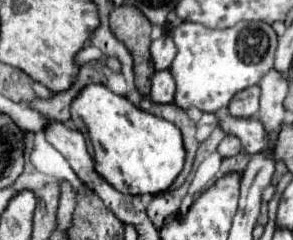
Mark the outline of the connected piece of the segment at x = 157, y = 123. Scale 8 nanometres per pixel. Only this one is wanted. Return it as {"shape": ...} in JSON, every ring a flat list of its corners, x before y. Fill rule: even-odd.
{"shape":[[89,84,71,104,71,114,81,118,95,148,97,172,115,190,129,196,157,196,169,190,185,164,181,130,149,112,135,108,127,98,113,94,103,84]]}

